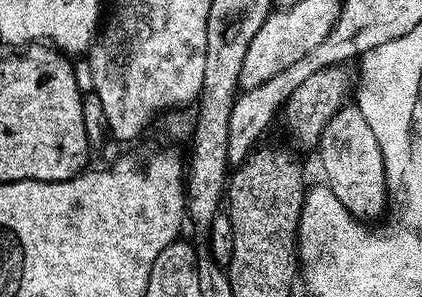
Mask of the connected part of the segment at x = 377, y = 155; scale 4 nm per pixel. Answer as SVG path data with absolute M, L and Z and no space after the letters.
M343 106L330 115L319 137L321 168L325 171L324 183L343 202L348 212L362 222L387 208L385 163L381 147L363 114L355 106Z

